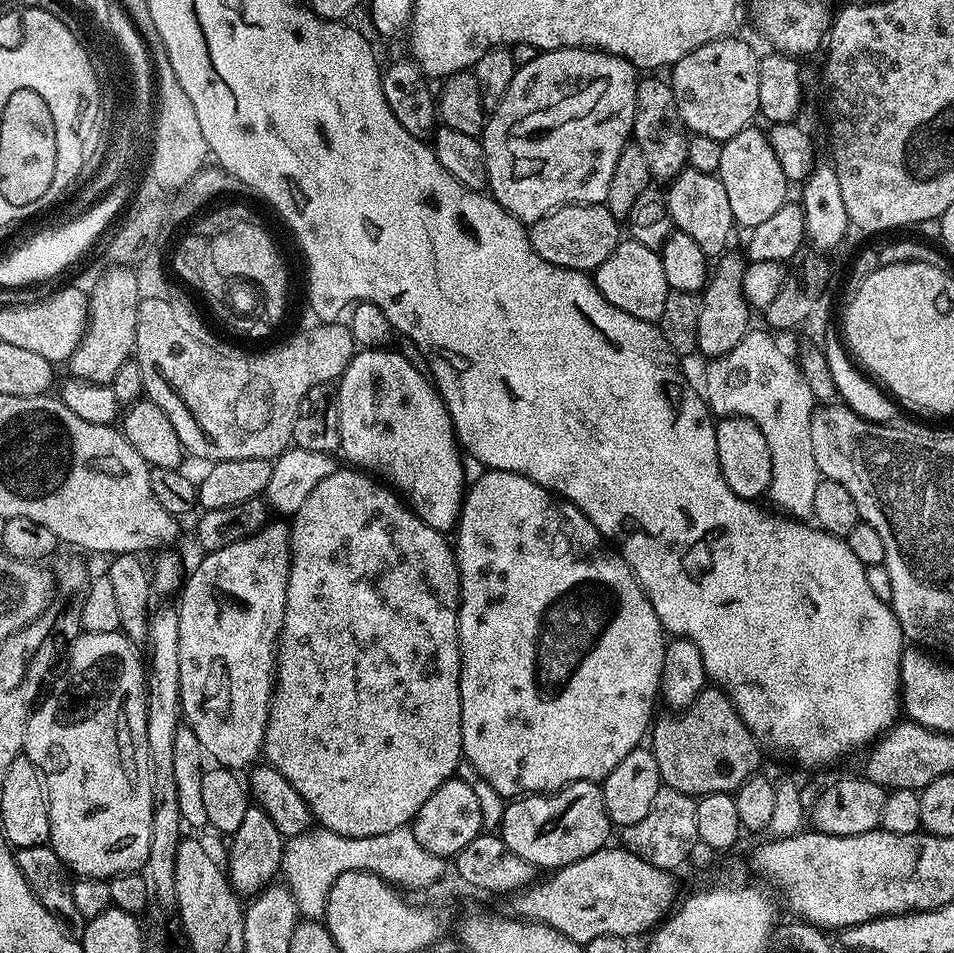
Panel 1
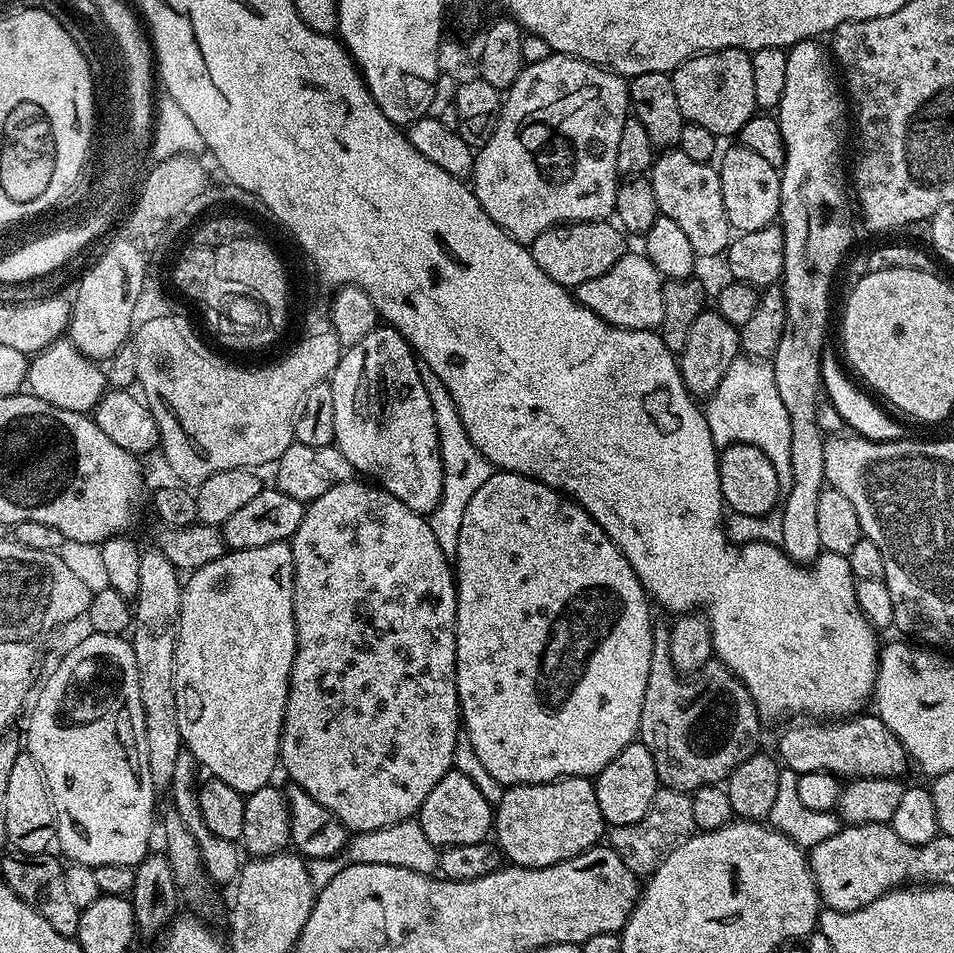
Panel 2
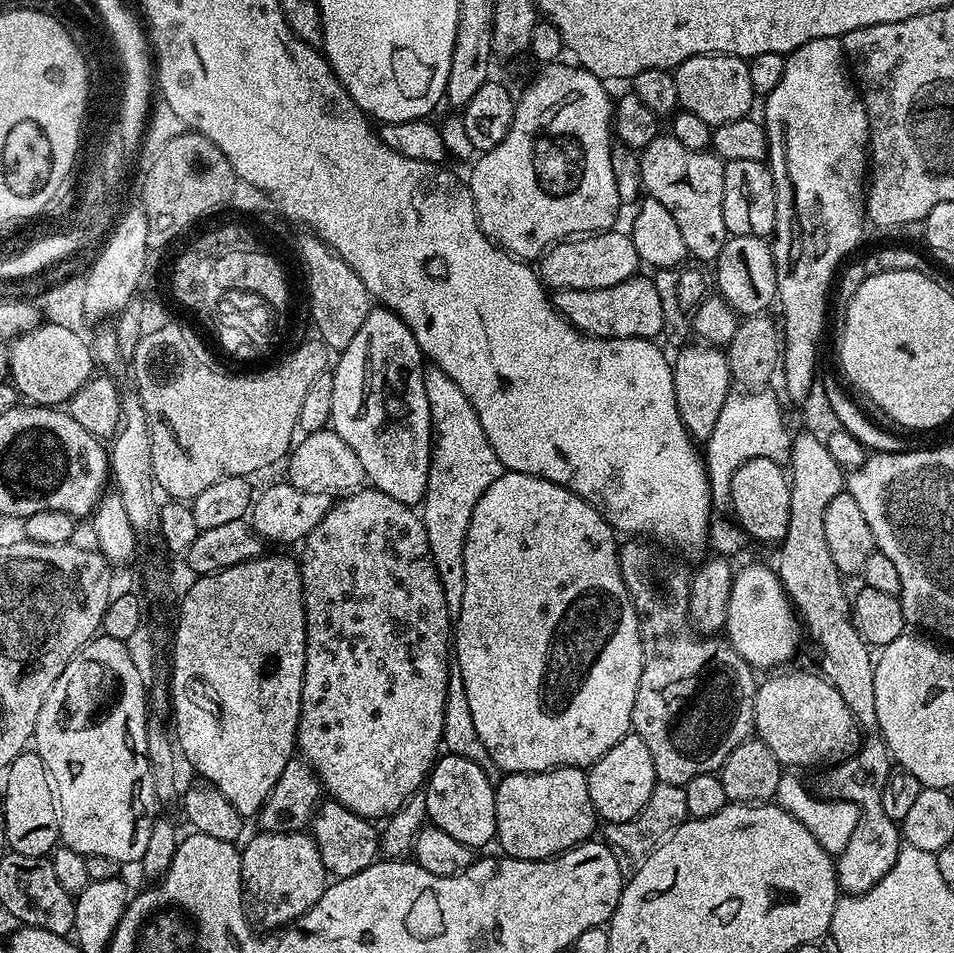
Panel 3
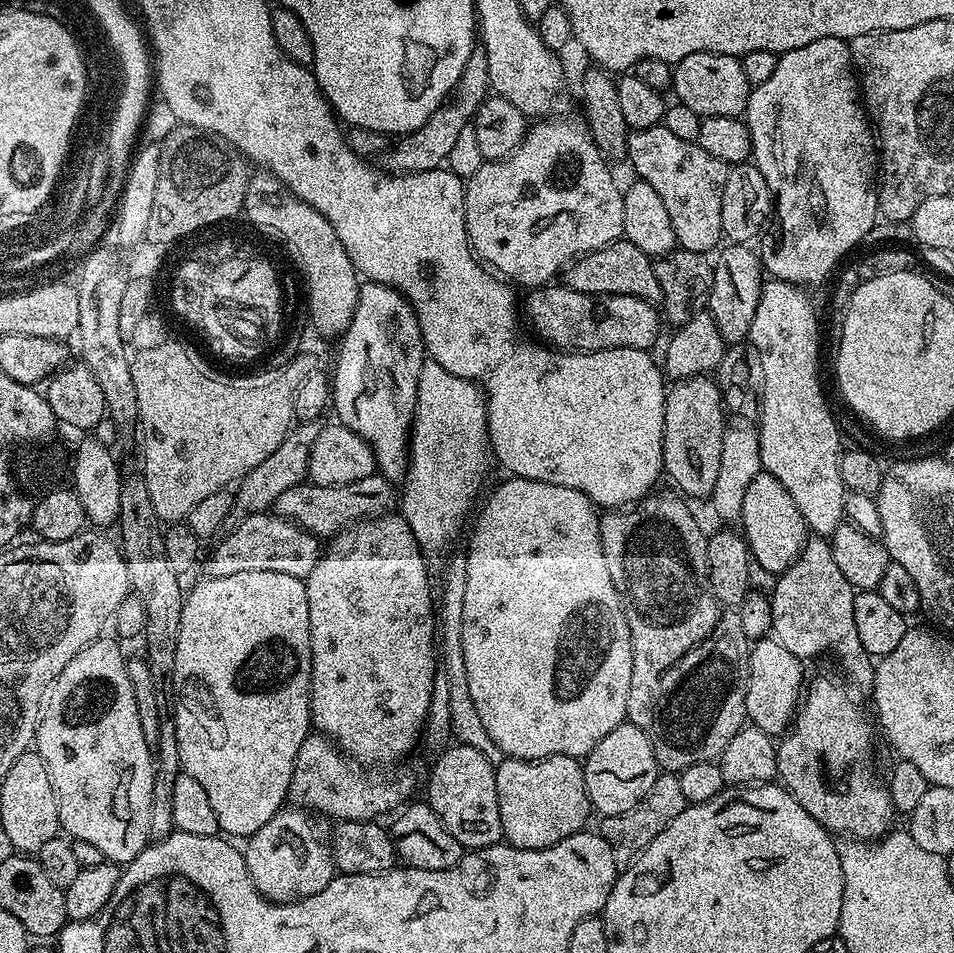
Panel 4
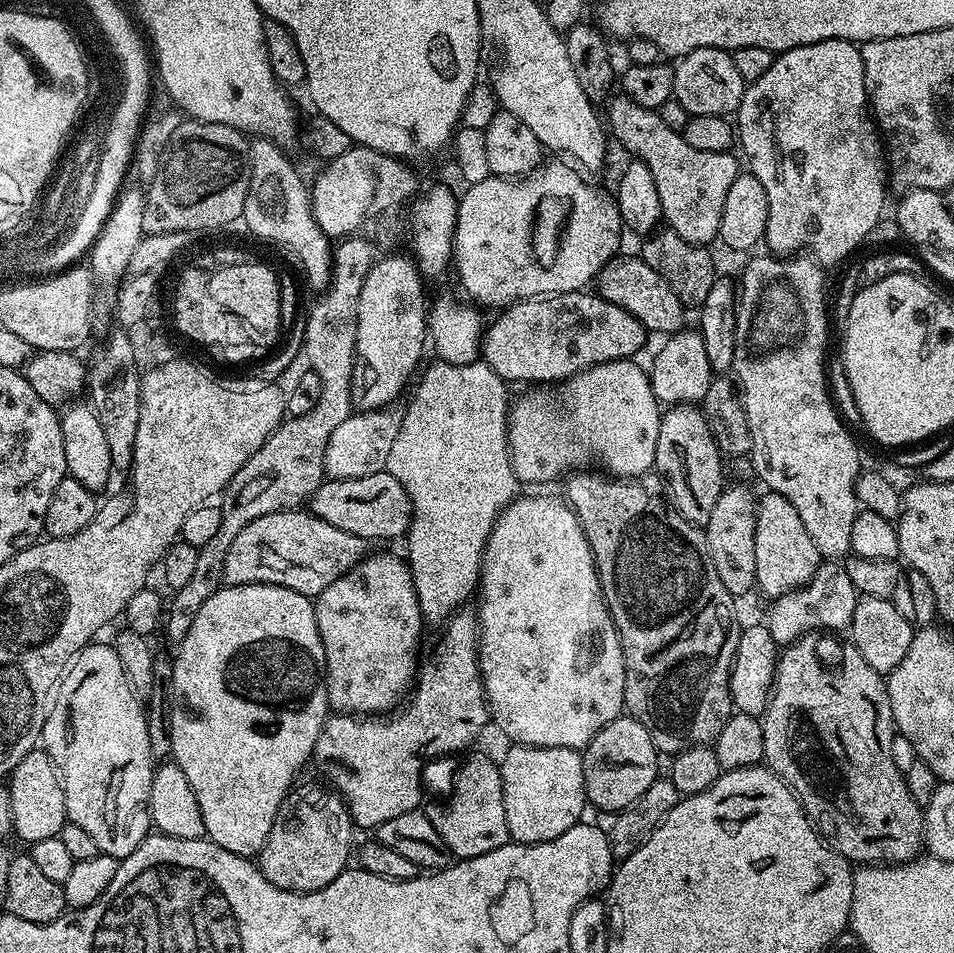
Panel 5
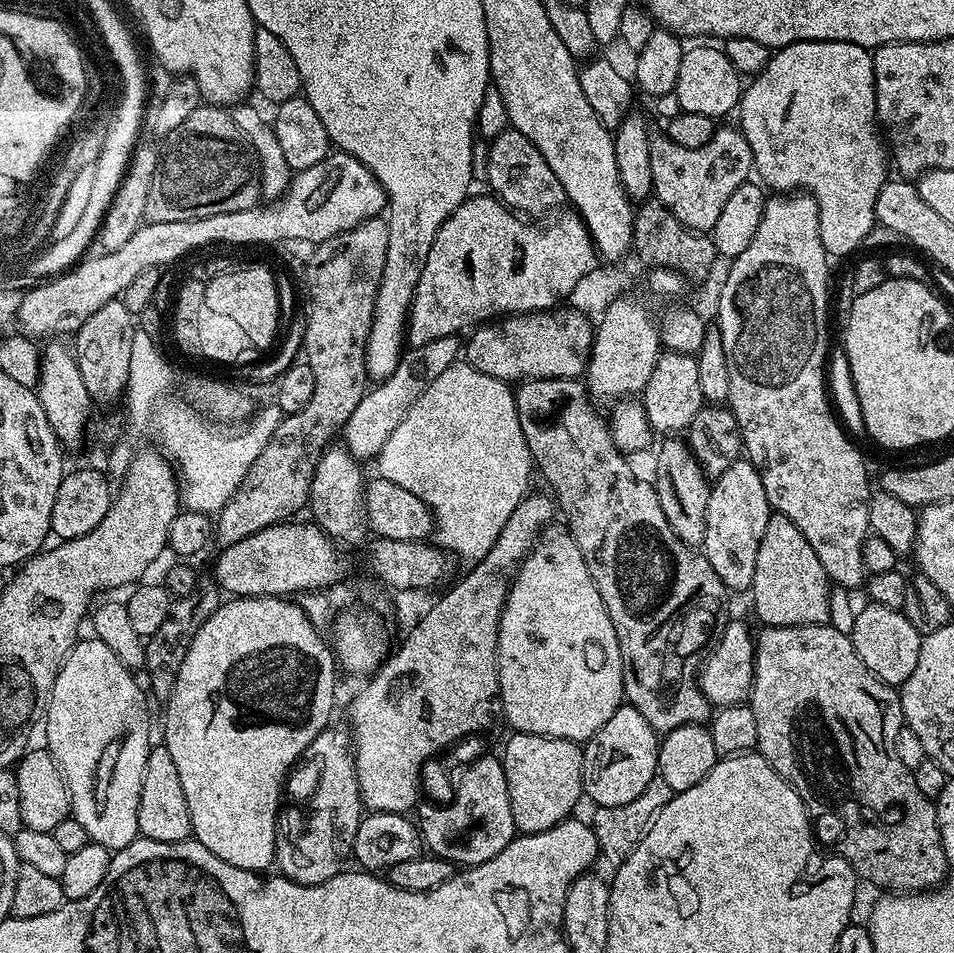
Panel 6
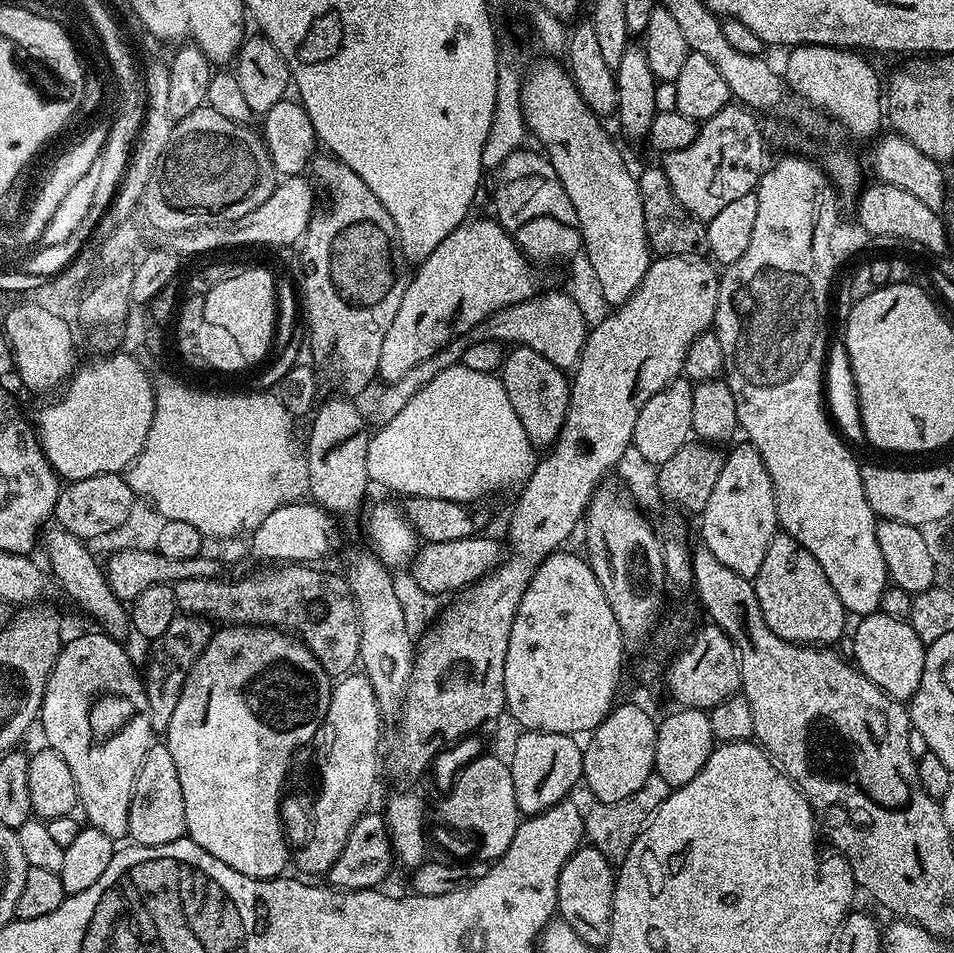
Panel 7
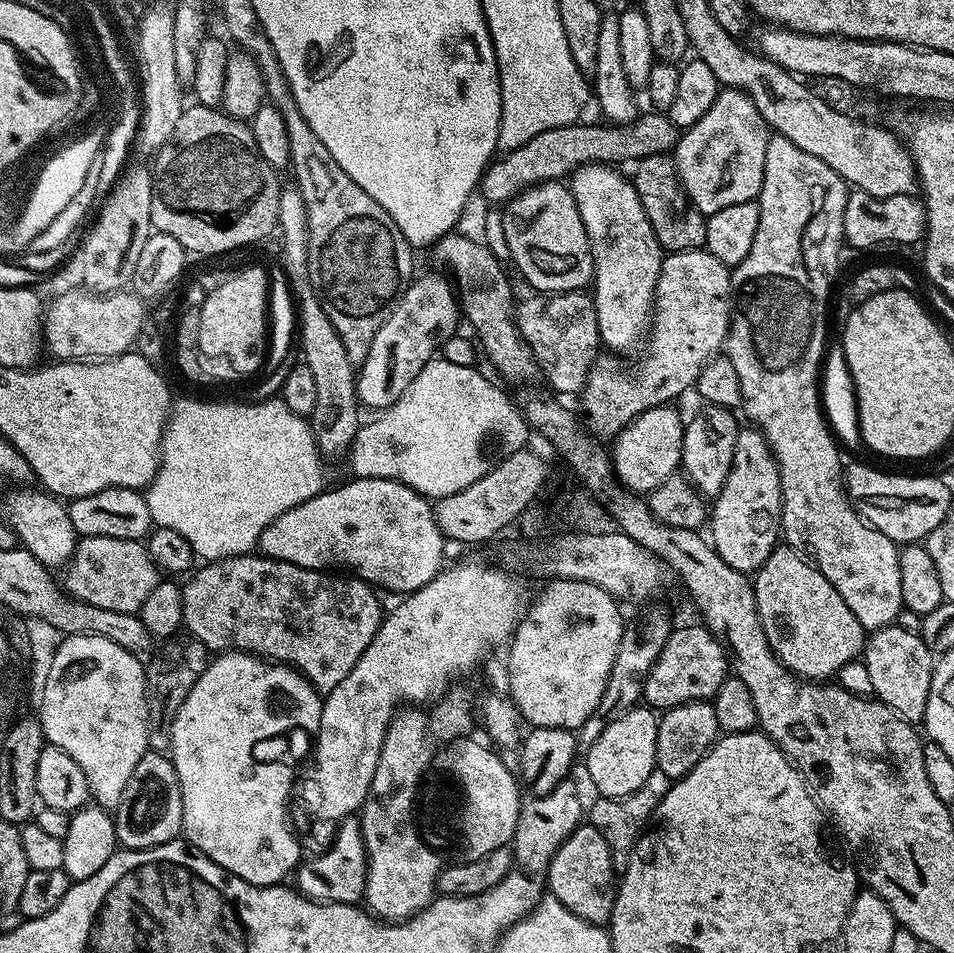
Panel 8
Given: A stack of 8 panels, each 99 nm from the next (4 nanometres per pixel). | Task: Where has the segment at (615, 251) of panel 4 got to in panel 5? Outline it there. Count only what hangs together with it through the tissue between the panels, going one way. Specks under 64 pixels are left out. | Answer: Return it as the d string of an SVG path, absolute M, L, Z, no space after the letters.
M639 258L620 259L613 259L612 263L604 267L603 272L600 273L598 277L599 295L614 302L614 306L622 306L622 310L634 314L634 318L638 318L638 322L642 322L642 326L649 333L671 334L681 331L685 327L686 306L678 298L678 294L674 294L674 290L666 282L666 278L662 278L662 274L658 274L658 270L650 270L650 266L646 266L644 260Z

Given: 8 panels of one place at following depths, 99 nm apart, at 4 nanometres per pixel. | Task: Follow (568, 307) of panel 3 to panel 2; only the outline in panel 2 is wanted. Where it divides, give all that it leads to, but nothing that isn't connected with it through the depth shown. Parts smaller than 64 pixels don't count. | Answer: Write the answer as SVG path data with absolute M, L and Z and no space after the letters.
M625 251L623 256L598 278L590 278L590 282L582 282L574 289L576 301L598 314L606 322L619 328L630 330L659 329L662 322L662 290L665 277L648 261L648 257L639 251Z

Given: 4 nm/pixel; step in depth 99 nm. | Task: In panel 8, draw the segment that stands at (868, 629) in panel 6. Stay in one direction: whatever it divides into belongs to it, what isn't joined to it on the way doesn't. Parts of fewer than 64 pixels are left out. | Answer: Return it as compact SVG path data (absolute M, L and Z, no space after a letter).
M896 623L877 628L864 641L863 660L868 684L872 687L871 695L906 721L923 721L926 698L930 694L934 653L928 649L920 633L904 630Z

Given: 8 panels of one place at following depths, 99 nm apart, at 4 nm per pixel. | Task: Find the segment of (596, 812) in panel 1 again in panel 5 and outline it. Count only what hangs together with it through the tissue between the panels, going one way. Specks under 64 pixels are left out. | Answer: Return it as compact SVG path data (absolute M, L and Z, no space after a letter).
M513 744L500 763L502 774L502 806L506 806L508 835L517 844L537 844L566 834L570 826L581 823L586 809L584 794L584 758L574 748L529 748L527 744Z

